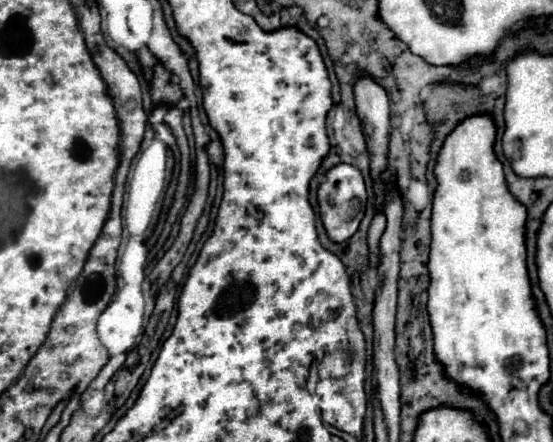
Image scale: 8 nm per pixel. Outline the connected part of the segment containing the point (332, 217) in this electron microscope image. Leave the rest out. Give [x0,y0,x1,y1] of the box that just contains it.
[318,164,368,242]

